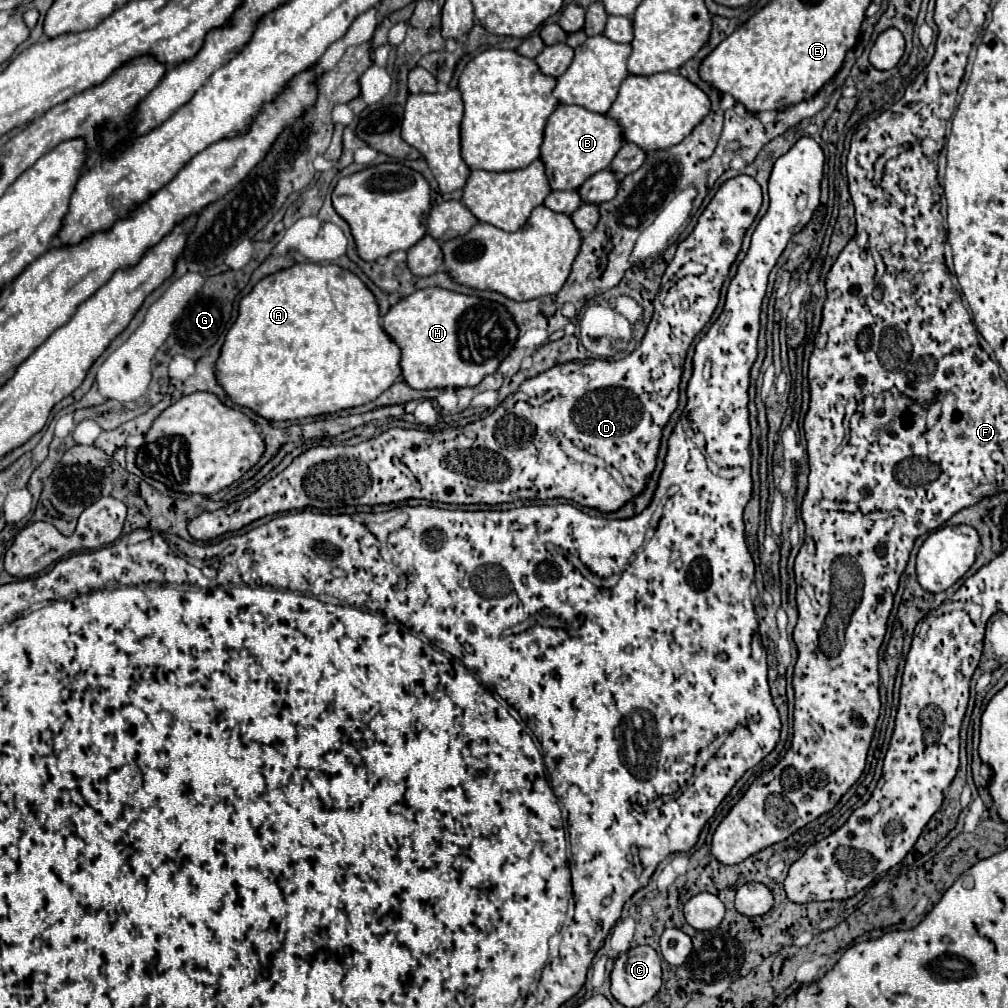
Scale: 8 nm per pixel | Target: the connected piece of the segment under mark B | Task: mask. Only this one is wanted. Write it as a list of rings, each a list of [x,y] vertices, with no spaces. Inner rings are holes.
[[[558,105],[546,121],[544,141],[540,145],[540,161],[544,163],[550,189],[578,189],[588,177],[610,167],[620,145],[620,129],[608,117],[578,105]]]

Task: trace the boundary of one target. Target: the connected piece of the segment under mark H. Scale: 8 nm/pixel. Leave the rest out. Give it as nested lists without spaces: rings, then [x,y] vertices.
[[[440,287],[420,289],[408,297],[402,297],[382,317],[382,329],[400,347],[402,379],[412,389],[474,387],[484,379],[484,375],[490,375],[498,369],[498,365],[512,351],[518,339],[518,329],[510,313],[502,305],[486,301],[486,299],[478,299],[472,295],[440,289]]]

